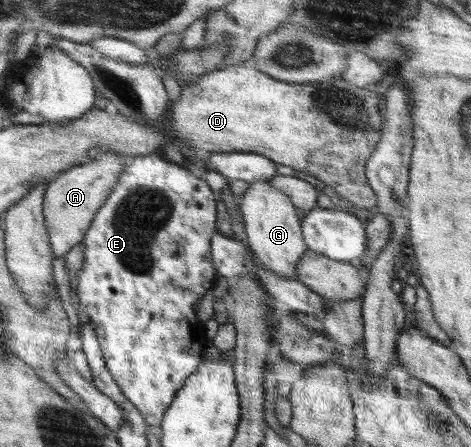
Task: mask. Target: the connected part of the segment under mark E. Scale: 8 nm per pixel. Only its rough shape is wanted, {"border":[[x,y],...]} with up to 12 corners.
{"border":[[129,159],[81,244],[78,308],[147,426],[205,352],[220,206]]}

